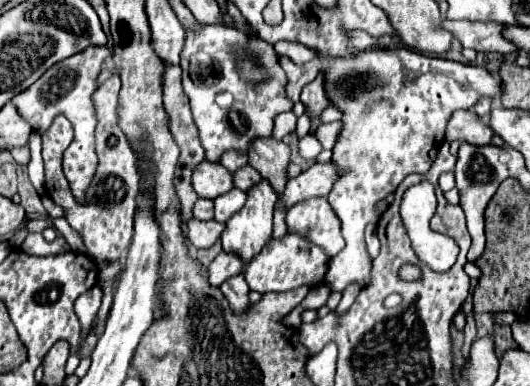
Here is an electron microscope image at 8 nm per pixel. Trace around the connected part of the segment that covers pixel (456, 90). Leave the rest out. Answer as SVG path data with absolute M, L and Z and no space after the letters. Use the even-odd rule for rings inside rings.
M393 46L389 50L367 50L359 52L355 58L317 58L321 70L325 72L325 88L333 102L333 106L343 110L343 130L339 136L339 142L333 148L333 162L343 172L341 178L335 182L331 194L327 196L329 204L333 206L335 214L341 220L343 238L347 242L345 250L341 250L337 256L329 262L327 272L327 286L331 290L343 292L349 284L359 284L361 288L369 286L371 280L371 266L373 258L367 252L365 246L365 226L379 220L377 202L381 202L387 194L395 192L395 188L403 182L405 176L417 172L425 174L443 140L445 140L445 126L449 122L449 116L455 110L469 110L477 104L481 96L499 98L501 96L501 80L493 74L489 74L481 66L469 66L459 64L443 58L431 58L413 50L407 50L405 46Z

